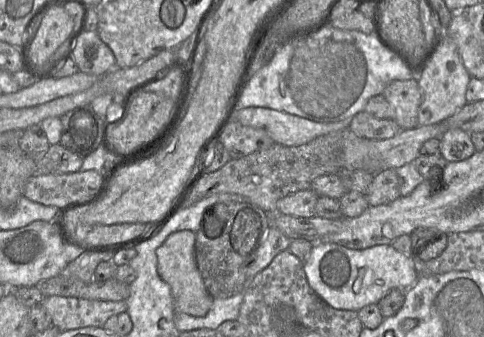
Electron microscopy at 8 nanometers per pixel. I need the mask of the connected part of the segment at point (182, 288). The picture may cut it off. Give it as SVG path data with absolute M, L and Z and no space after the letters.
M182 230L169 235L157 248L157 270L160 277L169 284L174 300L175 311L194 317L203 317L211 309L213 298L205 288L195 259L196 234Z

